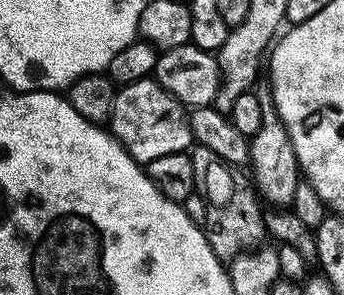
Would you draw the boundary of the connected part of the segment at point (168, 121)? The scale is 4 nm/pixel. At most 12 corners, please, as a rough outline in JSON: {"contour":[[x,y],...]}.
{"contour":[[151,77],[116,92],[109,129],[140,163],[187,153],[188,110]]}

